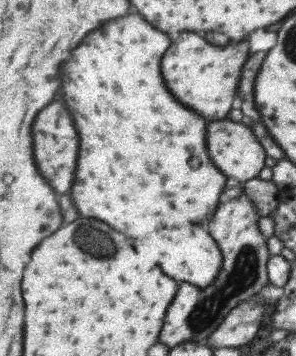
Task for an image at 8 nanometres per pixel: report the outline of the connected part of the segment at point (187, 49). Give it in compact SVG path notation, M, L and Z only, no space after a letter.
M179 33L165 55L161 57L161 77L171 95L187 109L201 115L205 121L223 119L231 107L237 91L237 77L247 57L247 45L237 43L229 47L213 47L195 33Z

